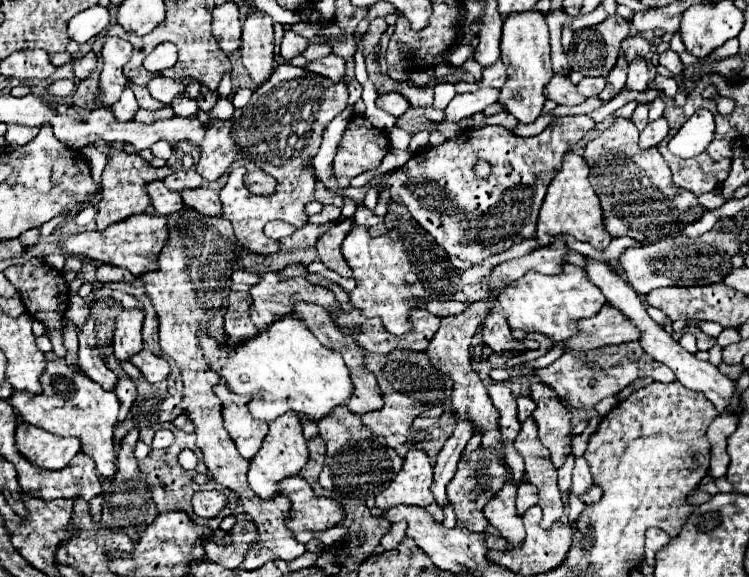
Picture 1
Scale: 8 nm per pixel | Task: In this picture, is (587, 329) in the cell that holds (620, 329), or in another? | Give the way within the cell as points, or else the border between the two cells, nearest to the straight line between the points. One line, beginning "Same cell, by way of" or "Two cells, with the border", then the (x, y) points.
Same cell, by way of (603, 331)

